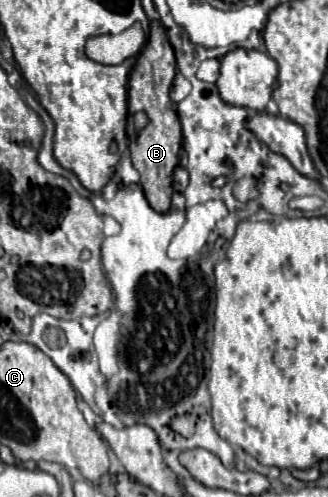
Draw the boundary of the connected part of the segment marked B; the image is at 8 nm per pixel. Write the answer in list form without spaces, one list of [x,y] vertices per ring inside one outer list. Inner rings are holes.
[[[153,23],[149,41],[147,41],[145,49],[141,51],[137,65],[131,71],[131,79],[129,79],[129,127],[127,127],[127,135],[129,135],[131,161],[133,161],[133,167],[141,175],[141,187],[145,191],[145,197],[147,197],[149,205],[159,213],[167,213],[171,209],[173,171],[179,165],[179,153],[181,153],[181,145],[183,145],[181,123],[179,123],[177,111],[175,111],[173,101],[171,101],[171,87],[175,81],[175,73],[177,73],[175,53],[173,53],[169,39],[167,39],[167,33],[163,27],[157,27]],[[137,111],[145,111],[151,119],[151,123],[141,131],[135,131],[135,127],[133,127],[133,115]]]

